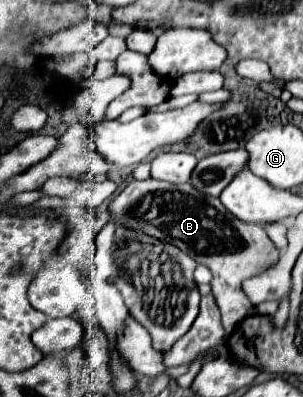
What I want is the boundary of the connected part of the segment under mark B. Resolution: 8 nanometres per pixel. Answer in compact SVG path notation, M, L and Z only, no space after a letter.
M153 178L141 182L133 180L119 194L115 194L113 202L109 204L109 214L117 226L141 230L153 238L169 242L189 254L197 264L211 270L211 288L227 334L231 334L253 308L251 300L241 290L241 282L261 274L279 260L279 250L259 224L241 222L229 214L229 210L225 210L219 198L201 194L191 184L169 184Z

